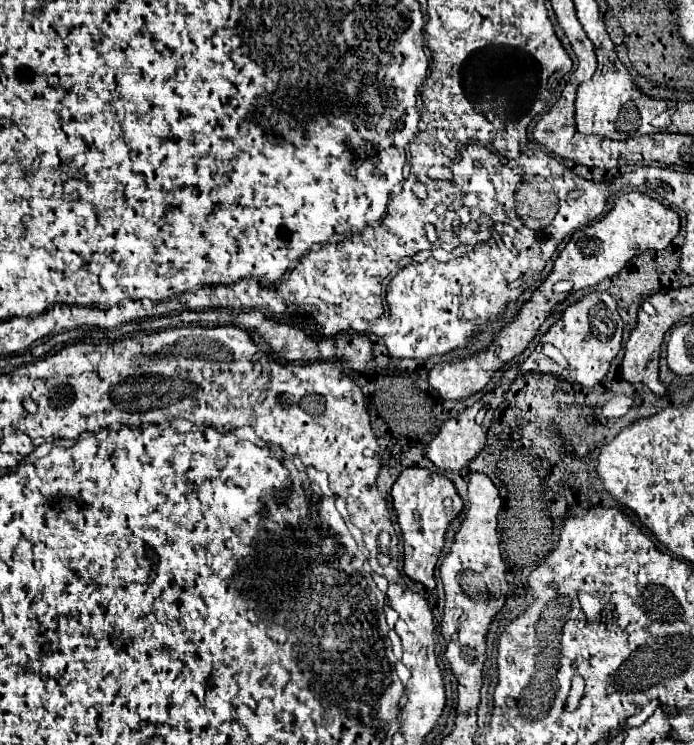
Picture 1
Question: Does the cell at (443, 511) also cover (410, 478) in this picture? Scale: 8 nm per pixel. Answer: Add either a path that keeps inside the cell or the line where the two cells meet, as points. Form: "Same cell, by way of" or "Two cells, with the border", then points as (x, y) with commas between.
Same cell, by way of (422, 494)

